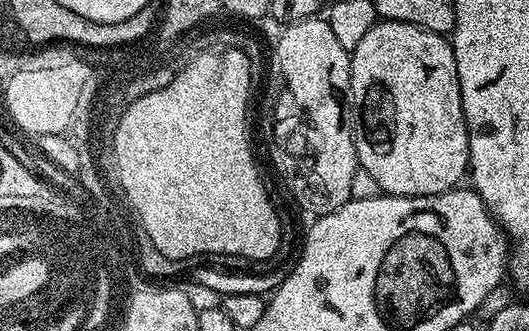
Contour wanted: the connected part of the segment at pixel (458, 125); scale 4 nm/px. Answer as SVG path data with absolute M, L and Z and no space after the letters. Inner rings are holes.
M380 19L357 42L357 46L351 53L351 106L353 109L353 123L355 126L355 149L359 155L359 166L369 170L373 178L377 178L380 189L384 193L393 196L432 196L448 192L450 188L456 187L459 180L468 175L469 172L469 134L467 133L467 123L465 122L465 110L461 102L461 86L457 78L457 58L455 51L451 49L450 39L446 35L430 32L428 28L419 28L416 24L406 24L396 20Z

